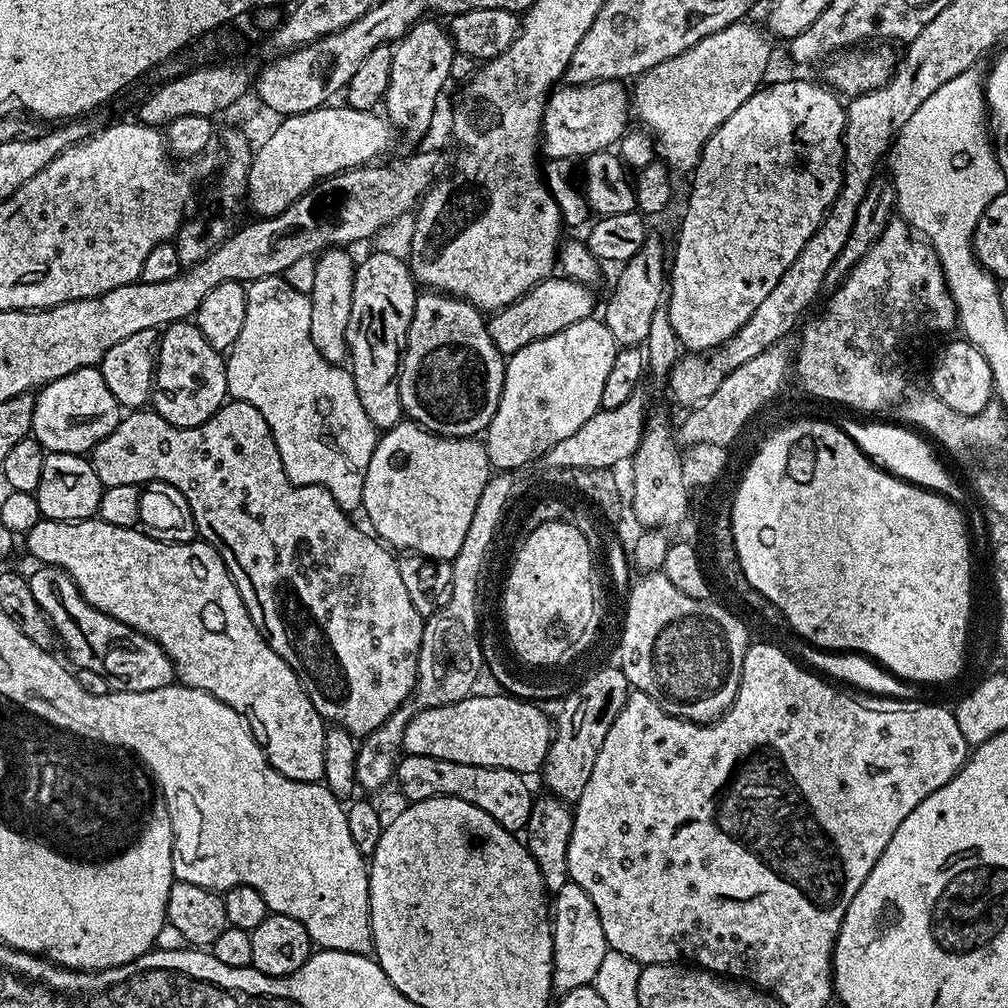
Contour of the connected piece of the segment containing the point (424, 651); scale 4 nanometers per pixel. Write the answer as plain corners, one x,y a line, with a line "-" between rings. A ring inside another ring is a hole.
503,472
489,475
486,482
486,490
482,490
482,498
478,498
478,506
474,509
474,522
472,528
466,530
466,539
462,541
462,550
450,562
452,565
452,586
448,589
447,597
442,607
433,612
424,620
424,629
420,639
418,650
418,666
416,667
416,689
412,691
410,704
413,709
433,708
434,706
450,706
459,700
465,700
473,695
476,679
482,672
482,659
480,650
480,637
476,630
476,595
482,592
482,587
476,582
476,553
482,548
482,544
488,543
492,535
492,527
500,513
500,507
508,494
509,480

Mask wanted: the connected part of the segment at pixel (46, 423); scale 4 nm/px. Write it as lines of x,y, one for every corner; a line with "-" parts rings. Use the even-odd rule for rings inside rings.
99,367
79,368
39,389
31,435
48,452
82,456
120,425
122,409

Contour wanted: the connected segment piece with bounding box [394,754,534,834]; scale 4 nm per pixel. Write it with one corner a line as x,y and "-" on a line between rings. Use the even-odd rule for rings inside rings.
401,755
394,773
396,784
409,802
449,796
462,798
478,810
486,810
490,818
497,820
507,832
520,834
525,831
534,801
534,793
528,789
523,775
514,770
502,770
494,766
466,766
466,762
446,762
446,758

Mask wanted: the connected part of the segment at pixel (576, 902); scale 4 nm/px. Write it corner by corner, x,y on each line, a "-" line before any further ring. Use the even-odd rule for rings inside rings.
569,882
554,894
554,907
550,912
552,929
552,987
563,994
576,990
578,986
592,983
602,958
610,951
606,933
602,930
602,918
590,902
590,894
582,886

